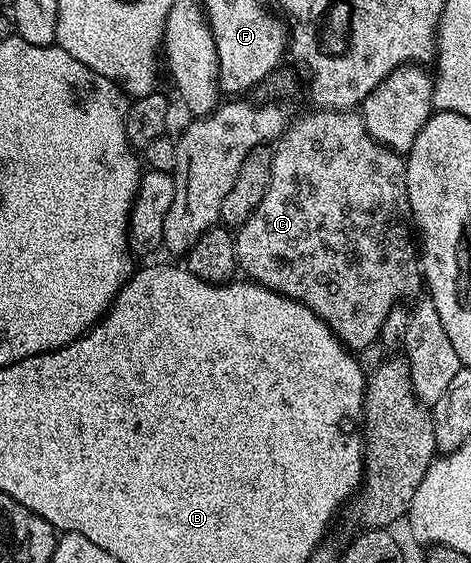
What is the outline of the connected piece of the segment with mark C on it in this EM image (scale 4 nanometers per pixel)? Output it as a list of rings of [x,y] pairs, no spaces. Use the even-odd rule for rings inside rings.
[[[313,108],[310,111],[310,114],[305,114],[302,118],[294,117],[276,143],[271,164],[271,184],[267,188],[267,196],[263,196],[259,208],[255,208],[252,216],[239,227],[235,234],[237,264],[240,273],[246,279],[258,282],[268,290],[279,292],[283,296],[311,308],[311,312],[315,312],[315,316],[319,316],[333,329],[333,335],[346,348],[358,352],[380,339],[383,320],[387,320],[387,314],[391,312],[391,308],[409,300],[405,298],[414,297],[413,299],[416,299],[423,290],[421,263],[418,251],[415,249],[413,213],[407,196],[405,158],[398,151],[388,150],[382,142],[372,138],[367,132],[365,121],[361,119],[360,113],[353,110],[322,110],[320,108]]]

